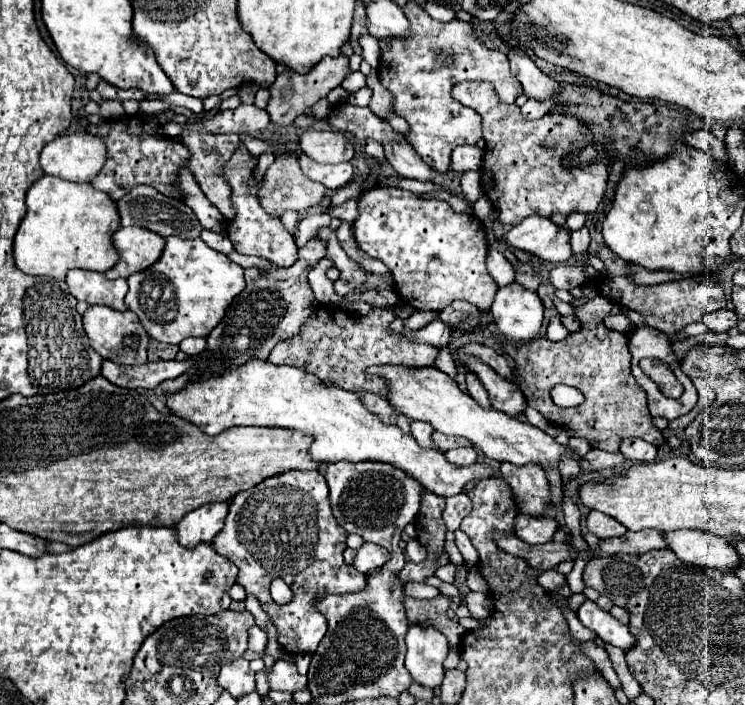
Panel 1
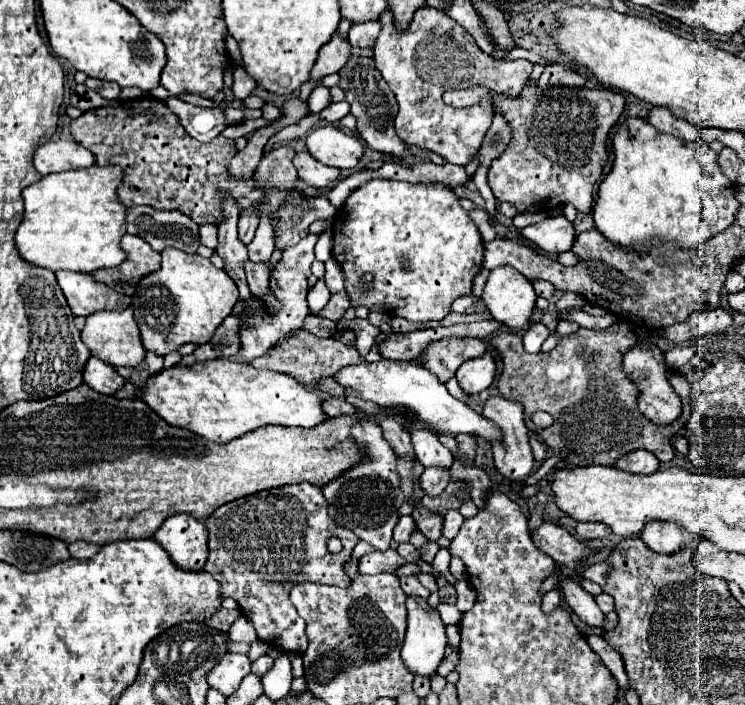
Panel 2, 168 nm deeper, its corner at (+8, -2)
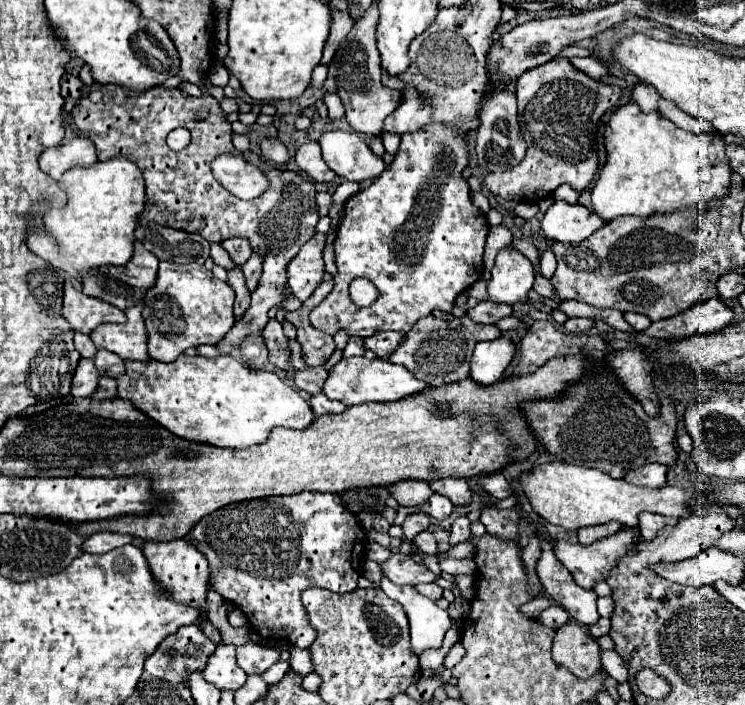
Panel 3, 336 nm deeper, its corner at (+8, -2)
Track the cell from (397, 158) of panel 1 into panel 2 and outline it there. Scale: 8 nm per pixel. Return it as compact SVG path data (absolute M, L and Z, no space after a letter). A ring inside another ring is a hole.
M350 55L348 63L340 69L340 83L338 87L344 91L346 101L350 103L350 113L356 117L356 127L360 137L376 151L390 153L390 155L406 155L406 145L400 143L394 131L394 117L398 111L398 103L394 93L390 91L388 83L382 79L380 71L374 67L374 59Z

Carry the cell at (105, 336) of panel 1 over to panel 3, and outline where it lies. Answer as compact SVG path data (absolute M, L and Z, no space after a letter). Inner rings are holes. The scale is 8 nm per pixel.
M142 303L126 309L128 321L118 325L118 323L102 323L92 331L90 339L98 349L106 349L122 357L124 361L148 361L148 351L146 351L146 327L142 321Z

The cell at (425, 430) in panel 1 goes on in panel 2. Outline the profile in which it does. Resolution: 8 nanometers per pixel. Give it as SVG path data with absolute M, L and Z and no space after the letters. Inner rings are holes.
M412 431L412 447L424 467L452 467L452 453L430 431Z

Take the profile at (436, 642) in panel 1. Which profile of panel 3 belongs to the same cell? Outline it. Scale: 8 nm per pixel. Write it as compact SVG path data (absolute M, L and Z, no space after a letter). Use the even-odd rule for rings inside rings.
M382 577L380 587L390 599L396 599L408 615L412 653L422 655L428 649L442 647L442 639L452 625L452 619L444 609L410 585L394 585Z

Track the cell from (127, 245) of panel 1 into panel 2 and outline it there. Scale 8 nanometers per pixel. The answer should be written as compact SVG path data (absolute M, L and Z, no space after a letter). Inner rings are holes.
M124 235L120 245L126 251L126 261L120 267L96 271L94 279L98 283L110 285L116 291L120 291L120 287L132 287L142 277L160 269L160 253L152 251L152 247L144 239L134 235Z

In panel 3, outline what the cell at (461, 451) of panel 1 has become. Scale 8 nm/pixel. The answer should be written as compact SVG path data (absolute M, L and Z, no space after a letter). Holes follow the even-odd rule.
M406 479L406 481L394 483L390 485L390 491L392 491L392 497L404 507L420 505L434 495L428 481L418 481L418 479Z

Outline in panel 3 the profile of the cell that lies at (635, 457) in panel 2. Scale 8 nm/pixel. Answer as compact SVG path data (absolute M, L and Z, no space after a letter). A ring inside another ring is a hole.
M648 463L644 467L632 469L624 477L632 485L644 485L644 487L662 487L666 483L666 467L662 463Z

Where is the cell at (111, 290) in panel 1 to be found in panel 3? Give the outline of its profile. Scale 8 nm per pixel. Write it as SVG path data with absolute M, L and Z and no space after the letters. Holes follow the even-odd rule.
M66 279L64 283L64 307L62 315L68 319L74 331L90 333L100 323L124 323L126 315L118 307L104 303L102 299L92 299L82 291L74 289L72 281Z

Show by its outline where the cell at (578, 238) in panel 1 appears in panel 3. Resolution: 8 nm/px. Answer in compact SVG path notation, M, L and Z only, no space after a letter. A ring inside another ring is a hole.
M560 185L556 191L554 191L554 199L560 199L560 201L570 201L570 203L576 203L578 201L578 193L570 187L570 185Z

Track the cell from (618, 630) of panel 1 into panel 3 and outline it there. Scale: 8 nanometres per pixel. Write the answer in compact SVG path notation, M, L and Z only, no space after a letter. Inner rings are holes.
M544 529L538 531L538 537L542 543L542 555L536 563L536 573L546 595L550 595L556 603L560 603L578 623L582 625L598 623L600 619L596 611L598 595L594 591L576 585L568 569L552 553L552 543L548 543L550 537L546 535Z

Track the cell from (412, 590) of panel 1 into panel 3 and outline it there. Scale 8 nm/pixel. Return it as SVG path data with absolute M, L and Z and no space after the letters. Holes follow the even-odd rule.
M420 583L420 585L414 585L422 595L426 597L432 597L434 601L442 597L442 589L436 585L436 583Z

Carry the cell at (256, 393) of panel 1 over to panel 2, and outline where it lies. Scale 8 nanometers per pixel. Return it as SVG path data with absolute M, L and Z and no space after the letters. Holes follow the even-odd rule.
M212 359L212 361L200 361L196 365L174 365L170 369L162 369L156 375L148 377L144 387L138 387L136 397L140 397L168 425L188 429L214 443L228 443L264 425L312 428L326 419L324 411L320 409L322 399L314 389L304 387L290 375L254 369L250 363L230 361L230 359Z

